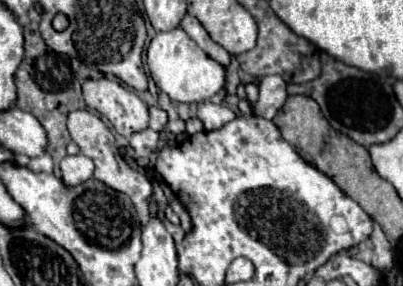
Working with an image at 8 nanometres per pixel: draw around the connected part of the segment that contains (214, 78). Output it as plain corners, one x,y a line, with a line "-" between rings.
180,27
166,33
156,33
150,41
146,57
154,83
172,101
202,103
224,89
224,67
220,67
220,63
216,63
214,59
208,59
208,55
204,55
204,51
200,51
200,47
196,47
196,43
192,43
192,39
188,39
188,35

